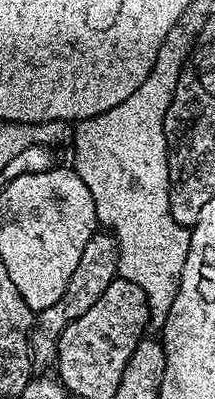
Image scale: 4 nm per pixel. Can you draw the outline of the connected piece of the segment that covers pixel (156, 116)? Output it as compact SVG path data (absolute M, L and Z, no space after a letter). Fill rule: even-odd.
M178 22L174 29L162 41L162 49L156 58L154 69L114 109L106 109L106 113L98 113L92 119L85 119L75 124L75 135L70 146L74 170L90 189L96 206L96 218L111 231L116 241L116 269L119 278L137 283L148 298L148 317L151 326L163 328L166 317L170 313L170 305L174 305L174 297L178 293L178 285L182 277L182 269L186 265L186 253L190 249L189 228L182 226L170 213L170 197L168 196L168 139L164 136L164 118L172 104L174 89L184 71L192 49L196 45L197 34Z

